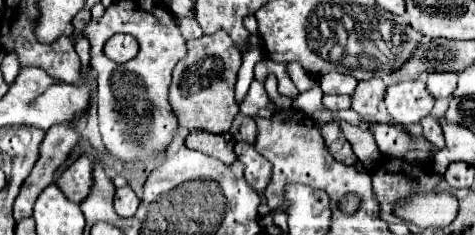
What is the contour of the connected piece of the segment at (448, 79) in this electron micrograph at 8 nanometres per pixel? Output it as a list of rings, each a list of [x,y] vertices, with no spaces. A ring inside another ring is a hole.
[[[430,73],[426,89],[436,99],[440,99],[440,97],[452,97],[454,87],[456,87],[456,79],[458,79],[456,73]]]

